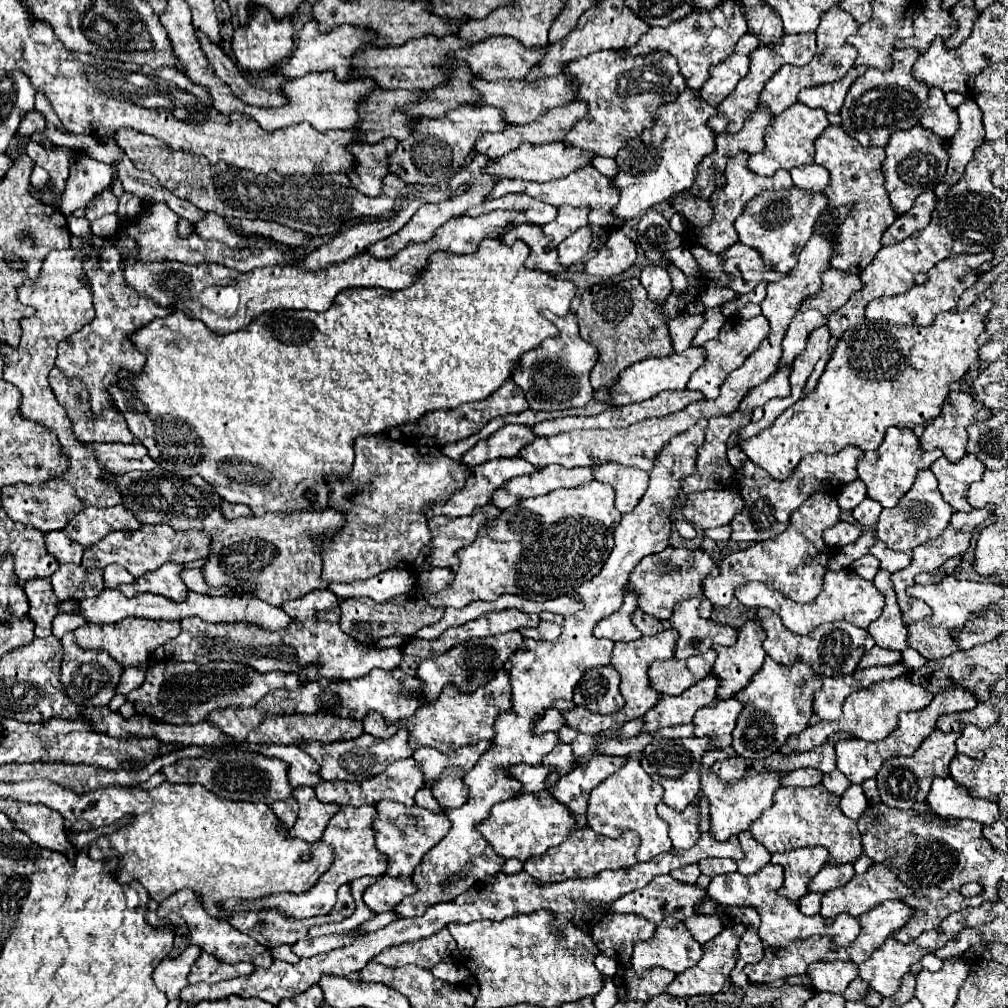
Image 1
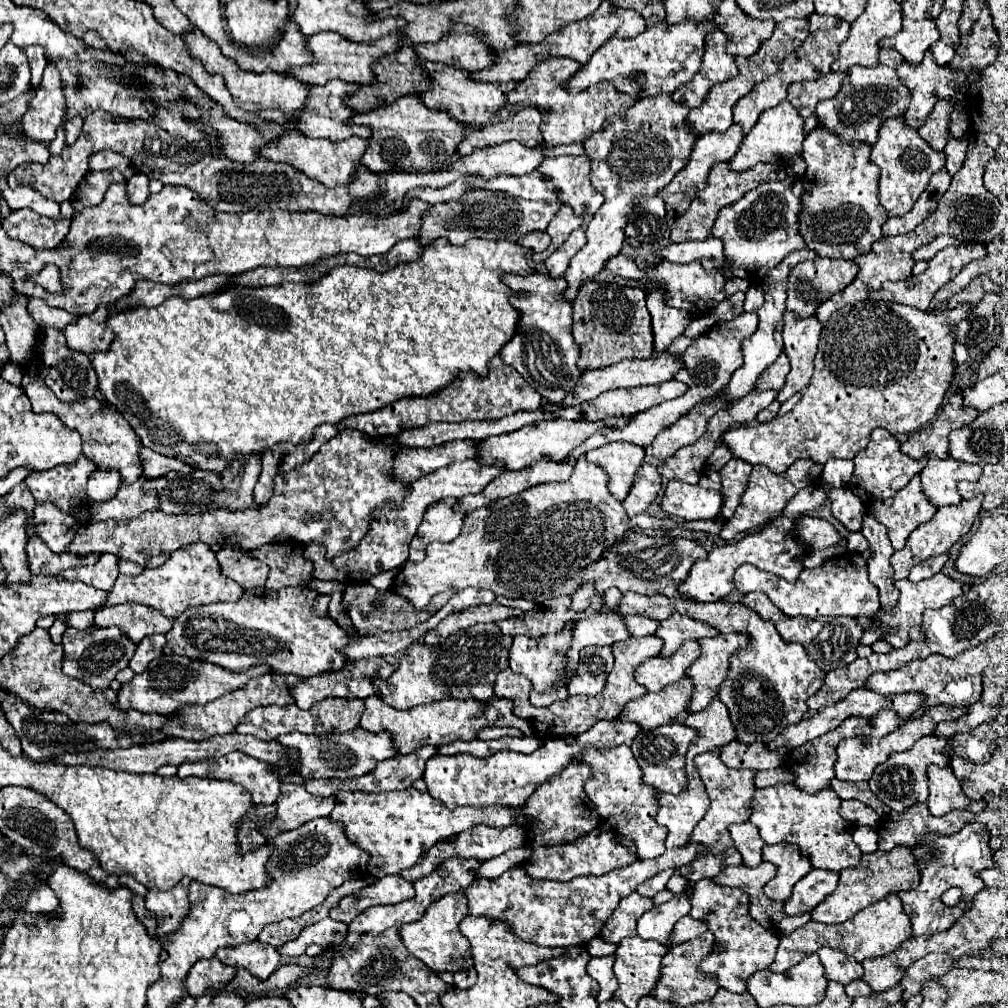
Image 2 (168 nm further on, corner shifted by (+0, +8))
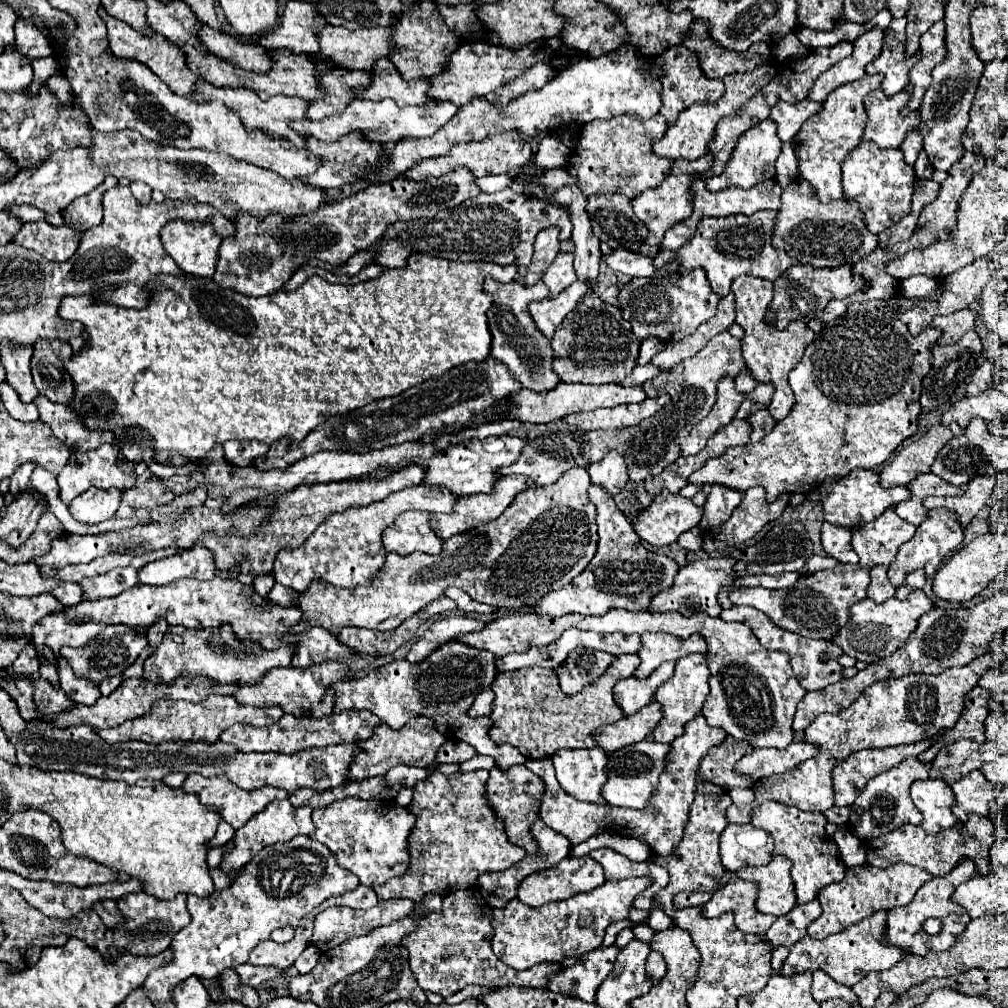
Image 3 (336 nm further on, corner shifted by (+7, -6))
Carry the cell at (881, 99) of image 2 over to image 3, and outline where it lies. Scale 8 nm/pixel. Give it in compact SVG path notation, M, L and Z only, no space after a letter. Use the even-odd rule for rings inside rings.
M882 74L862 76L856 82L840 86L830 92L822 104L822 110L810 116L800 132L792 138L792 146L798 158L798 178L806 180L818 194L820 202L832 202L842 198L842 158L862 142L862 130L866 126L866 112L862 106L862 98L880 88Z

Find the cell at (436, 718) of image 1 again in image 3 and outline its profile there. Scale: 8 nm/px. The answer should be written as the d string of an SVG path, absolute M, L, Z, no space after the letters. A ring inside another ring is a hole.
M412 718L402 730L390 730L390 726L382 726L382 730L378 730L378 734L374 734L374 738L368 738L366 742L358 742L360 752L352 760L346 780L362 782L372 776L382 778L382 776L386 776L386 772L390 768L394 768L398 764L426 768L428 764L434 762L436 752L444 742L446 742L446 736L440 734L438 730L434 730L434 722L430 722L426 718Z

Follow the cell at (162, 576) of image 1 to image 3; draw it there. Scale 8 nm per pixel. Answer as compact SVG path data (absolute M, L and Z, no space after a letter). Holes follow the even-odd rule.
M214 576L212 580L196 580L196 578L178 578L178 582L166 586L148 586L140 584L130 590L124 590L116 598L100 598L80 602L78 606L64 608L62 612L46 614L32 628L32 644L36 648L36 658L44 664L44 648L48 646L54 652L56 668L60 674L62 690L78 704L92 706L102 696L98 686L86 678L80 678L72 672L72 666L60 658L62 646L84 646L90 642L104 626L110 624L126 624L132 628L148 628L158 618L166 618L168 624L180 624L186 628L218 628L222 624L230 624L236 638L242 642L256 642L264 650L276 650L282 644L296 644L294 650L294 666L312 666L324 660L354 660L356 654L350 654L346 646L338 644L334 634L326 634L322 628L306 628L300 634L288 632L289 628L302 620L302 612L298 608L284 608L272 604L270 600L256 594L252 586L244 586L238 580L222 580Z

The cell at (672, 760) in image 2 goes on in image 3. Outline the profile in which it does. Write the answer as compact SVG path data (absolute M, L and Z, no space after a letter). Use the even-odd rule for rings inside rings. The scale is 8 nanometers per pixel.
M642 740L632 746L624 746L622 750L616 750L614 754L608 754L606 764L606 784L602 786L602 798L610 806L632 806L632 808L644 808L650 800L652 790L658 786L658 776L664 770L664 758L670 752L668 744ZM628 802L628 804L622 804ZM638 802L638 804L636 804Z

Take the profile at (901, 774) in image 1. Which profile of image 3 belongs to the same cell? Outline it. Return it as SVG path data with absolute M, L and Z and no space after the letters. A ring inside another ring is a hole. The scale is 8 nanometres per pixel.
M906 758L902 764L874 776L852 804L852 814L850 814L850 822L848 822L850 834L854 834L860 842L868 842L872 838L892 832L894 828L898 828L902 824L920 824L922 814L912 804L908 790L914 780L924 780L924 778L928 778L928 766L918 762L916 758ZM860 810L862 810L862 816L860 816Z

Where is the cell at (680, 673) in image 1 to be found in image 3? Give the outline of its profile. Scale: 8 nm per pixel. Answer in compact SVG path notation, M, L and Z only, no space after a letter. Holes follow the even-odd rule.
M666 662L658 666L654 674L650 674L644 680L638 680L634 676L626 680L618 680L614 686L614 702L620 706L624 716L636 714L640 708L650 704L654 690L658 690L658 686L662 686L662 682L666 682L666 678L670 678L672 672L674 672L674 664Z

